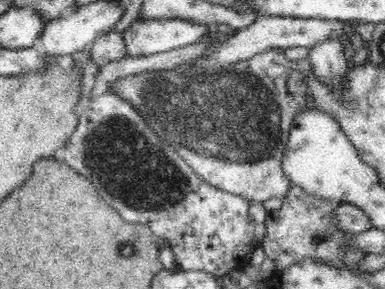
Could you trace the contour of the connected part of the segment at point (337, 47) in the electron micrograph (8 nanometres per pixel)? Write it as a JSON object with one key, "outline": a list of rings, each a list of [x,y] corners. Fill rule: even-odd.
{"outline":[[[329,39],[315,45],[309,54],[316,79],[329,88],[340,88],[350,70],[344,58],[344,44],[340,39]]]}

